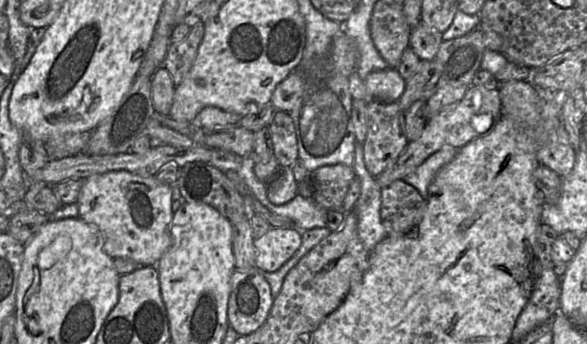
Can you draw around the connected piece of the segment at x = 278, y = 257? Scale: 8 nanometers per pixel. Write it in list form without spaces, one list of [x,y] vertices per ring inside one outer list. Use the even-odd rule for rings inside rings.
[[[270,228],[263,236],[254,239],[255,267],[267,272],[278,270],[298,250],[301,242],[302,230]]]

